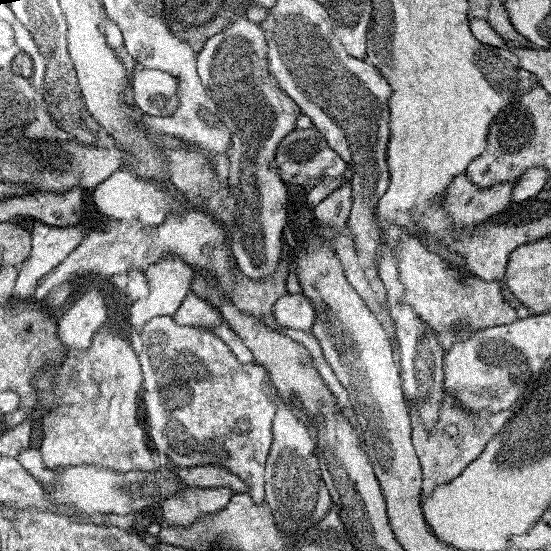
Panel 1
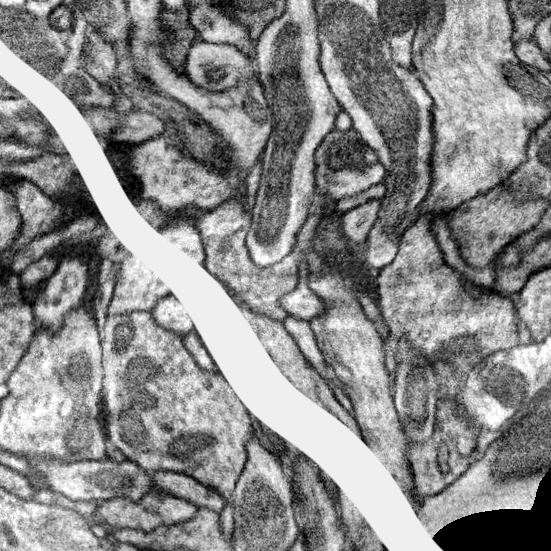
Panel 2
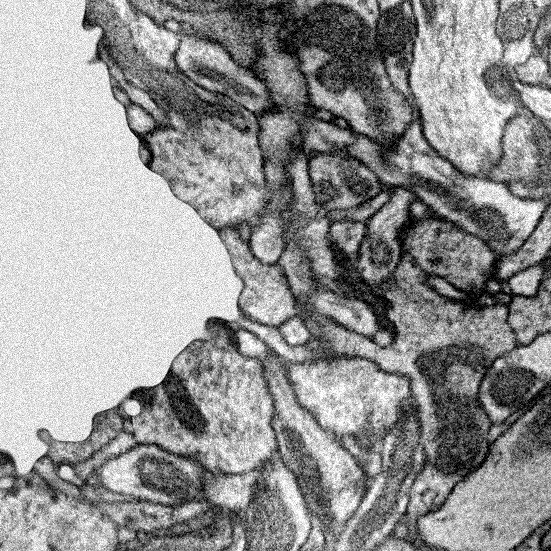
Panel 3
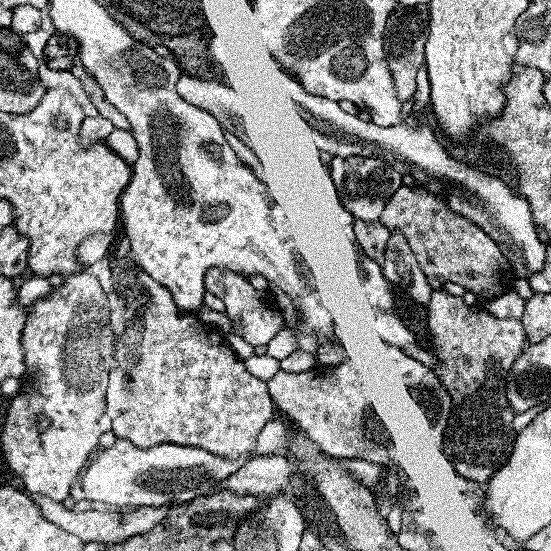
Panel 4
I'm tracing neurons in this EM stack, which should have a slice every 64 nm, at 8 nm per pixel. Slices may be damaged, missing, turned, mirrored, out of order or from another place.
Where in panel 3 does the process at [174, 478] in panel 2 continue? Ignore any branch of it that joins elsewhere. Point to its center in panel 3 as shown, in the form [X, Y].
[229, 493]

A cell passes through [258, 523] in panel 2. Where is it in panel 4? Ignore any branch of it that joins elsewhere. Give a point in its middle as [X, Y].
[266, 545]

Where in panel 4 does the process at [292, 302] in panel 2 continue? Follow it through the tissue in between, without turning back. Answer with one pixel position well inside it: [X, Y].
[385, 326]

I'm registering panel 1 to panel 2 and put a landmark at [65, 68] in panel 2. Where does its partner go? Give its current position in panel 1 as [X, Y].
[35, 117]

